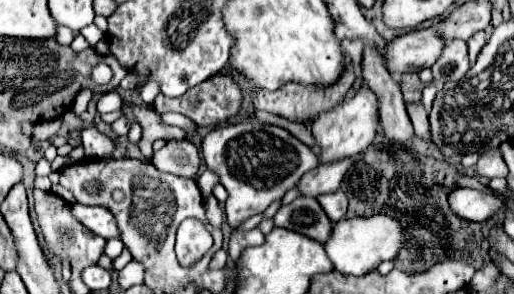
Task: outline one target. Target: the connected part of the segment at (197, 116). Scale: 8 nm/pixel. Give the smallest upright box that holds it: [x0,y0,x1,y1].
[153,75,243,127]

